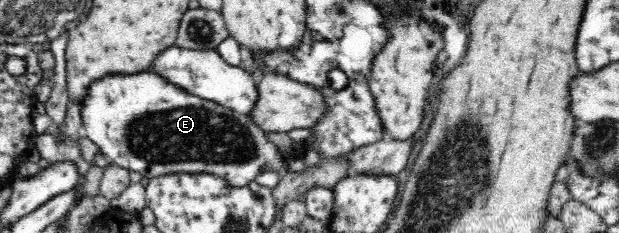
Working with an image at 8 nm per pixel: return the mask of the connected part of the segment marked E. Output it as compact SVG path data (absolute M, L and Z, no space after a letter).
M139 73L139 75L127 75L127 77L125 75L111 75L111 77L97 80L90 85L86 100L82 103L81 117L84 126L83 134L99 148L100 154L107 163L118 165L129 171L139 171L149 179L176 173L206 173L223 178L231 187L243 187L254 183L255 177L264 171L275 171L280 176L289 173L288 164L291 158L282 155L283 153L277 149L277 146L267 139L267 133L261 130L251 117L223 107L214 101L197 97L186 89L181 89L178 85L171 83L168 79L159 77L157 73Z

